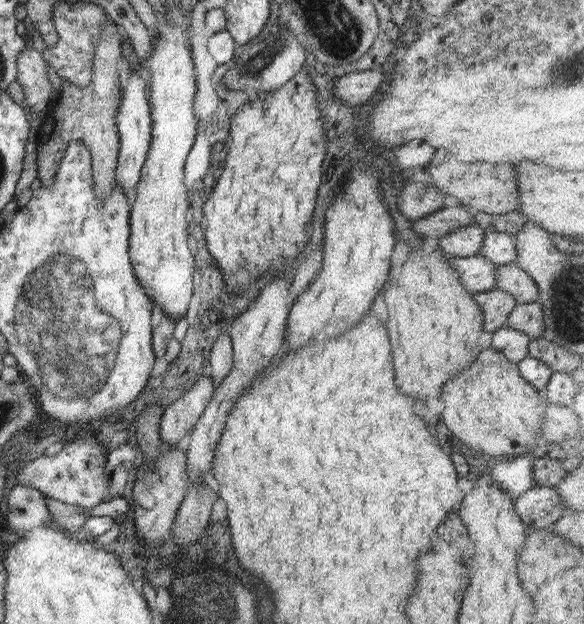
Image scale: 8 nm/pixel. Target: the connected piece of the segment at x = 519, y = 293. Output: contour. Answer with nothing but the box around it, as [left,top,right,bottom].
[496,262,539,303]

